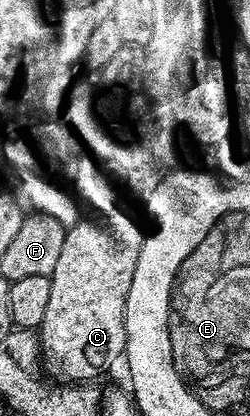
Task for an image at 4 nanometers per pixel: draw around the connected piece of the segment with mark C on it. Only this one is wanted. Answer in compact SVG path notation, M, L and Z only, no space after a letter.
M112 211L105 221L95 225L92 221L77 220L64 234L62 251L58 254L58 264L50 278L50 299L46 299L46 313L38 330L40 352L43 364L60 377L64 383L92 383L107 365L125 356L128 336L124 326L124 308L130 283L134 279L134 267L138 267L138 255L146 236L145 226L140 226L128 213Z

